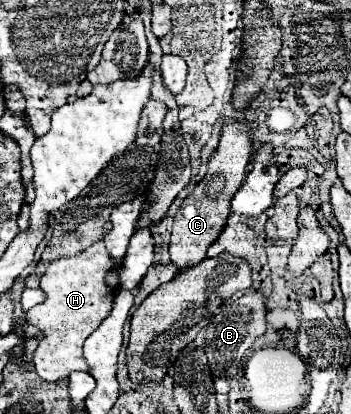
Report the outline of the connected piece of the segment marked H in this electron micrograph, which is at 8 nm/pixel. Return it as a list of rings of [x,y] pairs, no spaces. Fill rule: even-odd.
[[[103,241],[91,245],[75,257],[61,257],[53,261],[41,277],[41,289],[45,301],[27,311],[27,323],[37,327],[41,337],[33,353],[33,365],[41,379],[59,381],[73,371],[87,371],[83,359],[83,341],[99,327],[105,315],[109,315],[115,289],[107,287],[105,273],[113,261],[105,251]]]

